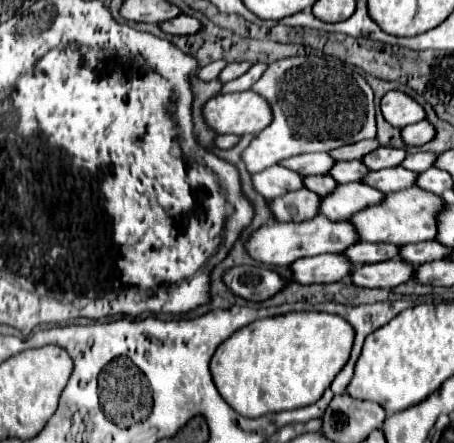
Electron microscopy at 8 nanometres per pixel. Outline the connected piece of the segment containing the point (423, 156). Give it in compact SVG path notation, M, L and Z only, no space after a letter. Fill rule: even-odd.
M413 153L401 163L401 167L409 169L409 171L415 171L415 173L423 173L429 167L433 167L435 161L437 161L435 153Z

